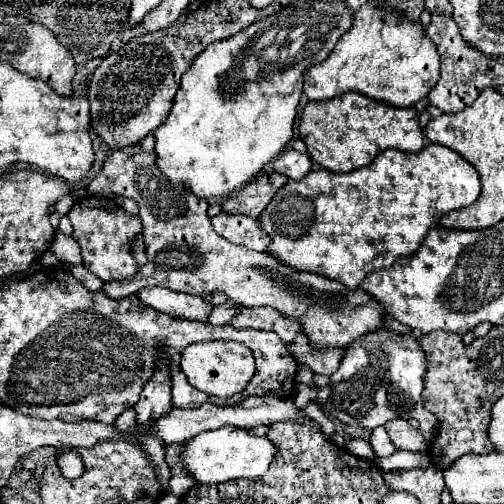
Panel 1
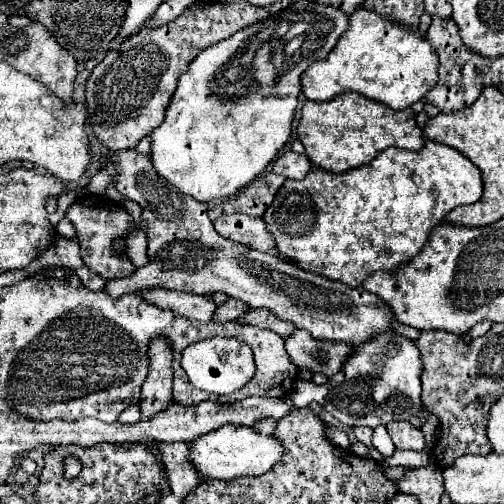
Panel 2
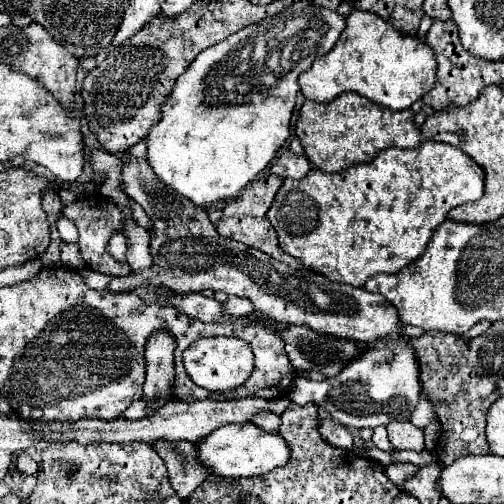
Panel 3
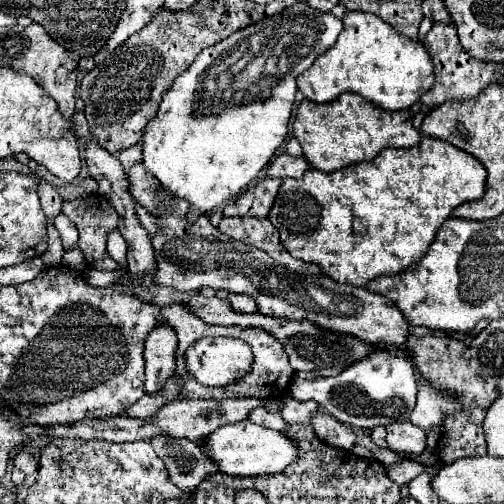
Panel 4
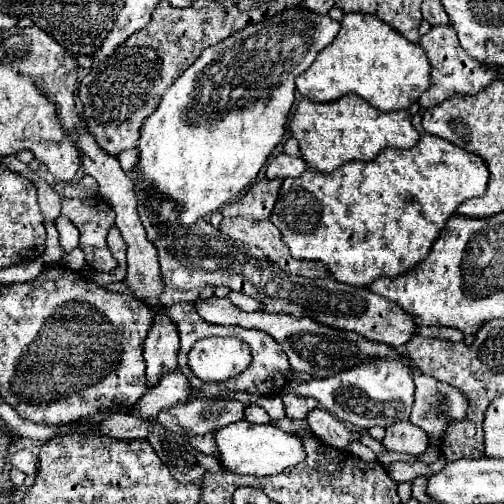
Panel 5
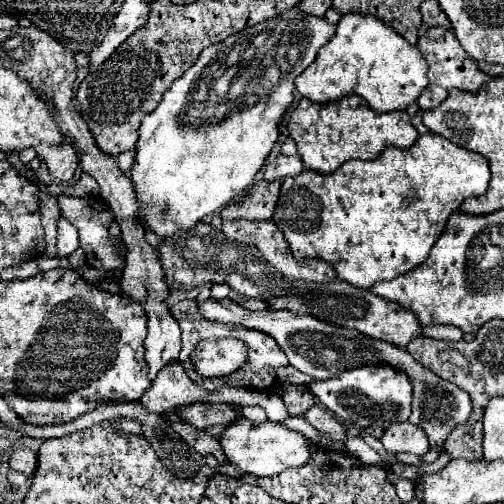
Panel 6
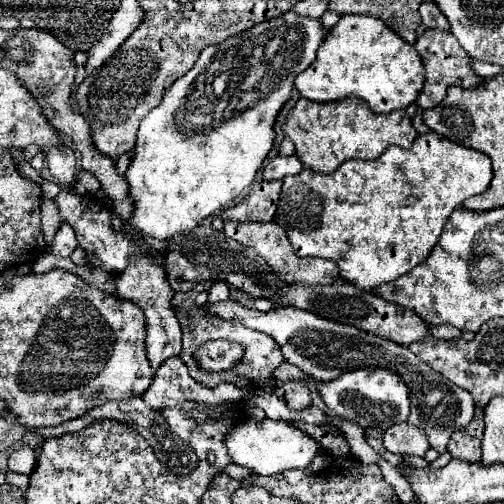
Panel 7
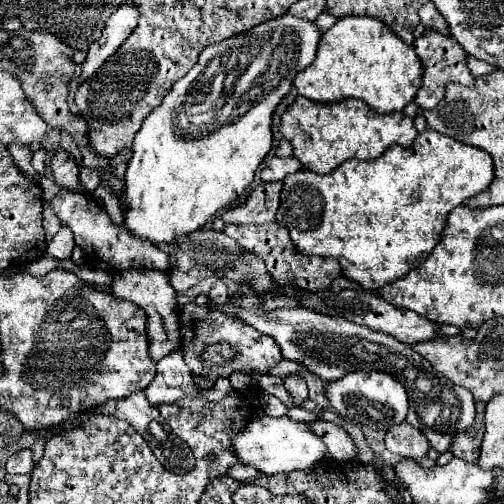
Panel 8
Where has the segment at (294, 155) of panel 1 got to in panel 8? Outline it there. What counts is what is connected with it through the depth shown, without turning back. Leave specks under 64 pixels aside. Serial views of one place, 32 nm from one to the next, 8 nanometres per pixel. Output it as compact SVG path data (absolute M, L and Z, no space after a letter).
M272 156L266 166L262 168L262 180L264 182L274 182L274 180L284 180L284 176L288 174L294 174L302 170L302 164L298 158L294 156L288 156L288 158L278 158L278 156Z

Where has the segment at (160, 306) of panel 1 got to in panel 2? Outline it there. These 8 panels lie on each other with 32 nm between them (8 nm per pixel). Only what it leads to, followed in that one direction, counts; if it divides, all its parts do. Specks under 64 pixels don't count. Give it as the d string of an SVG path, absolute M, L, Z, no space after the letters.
M148 288L142 290L142 298L162 310L170 310L180 316L188 316L190 320L210 322L214 316L214 302L206 296L192 296L184 292L172 292L166 288Z

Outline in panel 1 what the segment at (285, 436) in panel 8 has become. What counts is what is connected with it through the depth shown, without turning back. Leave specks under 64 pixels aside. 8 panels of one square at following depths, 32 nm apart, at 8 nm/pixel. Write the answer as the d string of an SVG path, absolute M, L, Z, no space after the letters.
M224 426L218 430L200 432L184 442L180 458L186 474L198 484L224 484L236 478L260 478L272 464L274 454L276 448L266 436L252 436L248 430Z

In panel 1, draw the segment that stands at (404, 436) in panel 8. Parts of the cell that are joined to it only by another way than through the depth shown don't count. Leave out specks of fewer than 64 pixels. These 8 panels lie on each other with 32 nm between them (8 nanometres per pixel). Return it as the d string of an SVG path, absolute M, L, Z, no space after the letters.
M392 420L384 424L390 440L394 442L396 450L410 450L410 452L424 452L426 442L420 430L412 428L406 420Z

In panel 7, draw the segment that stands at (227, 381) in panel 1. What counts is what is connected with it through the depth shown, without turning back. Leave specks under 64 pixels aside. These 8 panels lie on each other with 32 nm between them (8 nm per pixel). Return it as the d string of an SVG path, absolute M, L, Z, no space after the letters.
M210 340L196 350L196 362L204 372L224 372L242 360L242 350L244 348L232 340Z

